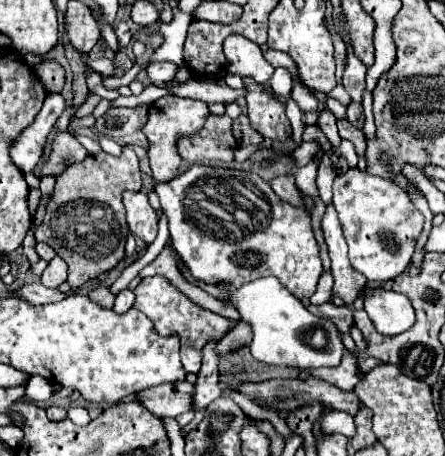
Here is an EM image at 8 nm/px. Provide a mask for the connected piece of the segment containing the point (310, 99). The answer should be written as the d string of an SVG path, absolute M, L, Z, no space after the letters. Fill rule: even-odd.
M296 81L296 83L292 85L290 97L298 103L298 107L300 107L304 113L306 113L306 111L316 111L316 107L318 107L318 99L316 99L300 81Z

